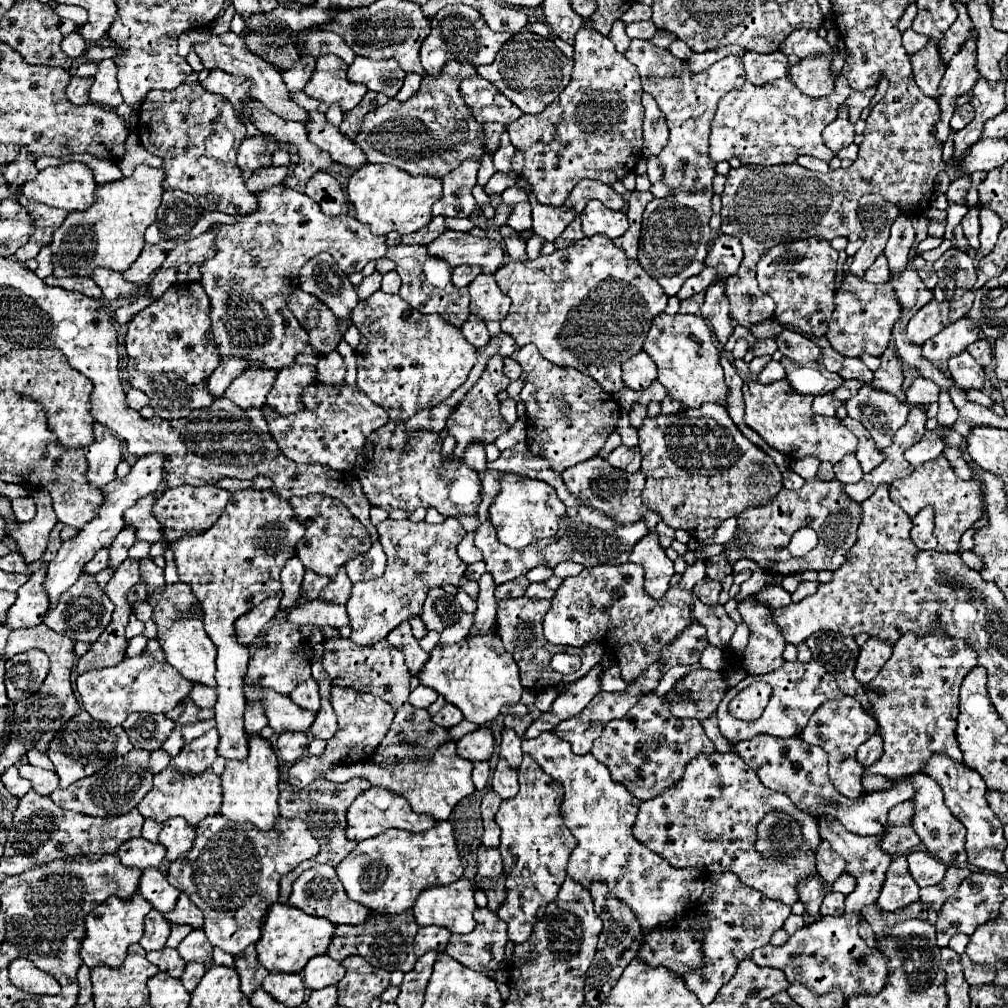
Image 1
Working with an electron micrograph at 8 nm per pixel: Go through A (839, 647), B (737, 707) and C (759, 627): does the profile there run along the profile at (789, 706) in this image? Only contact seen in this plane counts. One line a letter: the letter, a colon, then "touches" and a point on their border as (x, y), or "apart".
A: touches (830, 674)
B: touches (745, 688)
C: touches (766, 672)

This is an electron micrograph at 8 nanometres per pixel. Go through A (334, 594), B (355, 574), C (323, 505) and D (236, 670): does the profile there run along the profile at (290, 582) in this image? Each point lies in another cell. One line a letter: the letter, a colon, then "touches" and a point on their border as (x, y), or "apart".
A: apart
B: apart
C: touches (300, 562)
D: touches (280, 571)

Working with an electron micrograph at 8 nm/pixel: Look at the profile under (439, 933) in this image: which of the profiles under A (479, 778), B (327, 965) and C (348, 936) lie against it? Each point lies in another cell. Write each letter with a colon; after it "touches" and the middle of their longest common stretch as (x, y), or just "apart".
A: apart
B: apart
C: touches (413, 943)

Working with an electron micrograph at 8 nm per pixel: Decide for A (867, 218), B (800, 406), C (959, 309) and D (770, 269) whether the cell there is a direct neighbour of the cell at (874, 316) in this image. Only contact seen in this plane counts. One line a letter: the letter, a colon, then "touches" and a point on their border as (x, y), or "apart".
A: touches (854, 275)
B: apart
C: apart
D: touches (831, 314)

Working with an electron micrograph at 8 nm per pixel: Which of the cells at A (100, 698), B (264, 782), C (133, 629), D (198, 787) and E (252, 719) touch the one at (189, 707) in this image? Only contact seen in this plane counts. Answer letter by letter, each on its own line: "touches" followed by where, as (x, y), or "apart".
A: touches (177, 704)
B: apart
C: apart
D: apart
E: apart

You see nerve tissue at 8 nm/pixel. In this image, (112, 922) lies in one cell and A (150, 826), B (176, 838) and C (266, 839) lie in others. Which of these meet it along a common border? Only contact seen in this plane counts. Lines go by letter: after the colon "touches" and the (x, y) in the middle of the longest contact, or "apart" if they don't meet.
A: apart
B: apart
C: apart

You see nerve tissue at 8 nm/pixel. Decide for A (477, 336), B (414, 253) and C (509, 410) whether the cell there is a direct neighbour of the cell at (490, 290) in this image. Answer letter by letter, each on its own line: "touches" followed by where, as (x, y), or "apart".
A: touches (478, 317)
B: touches (469, 300)
C: apart

